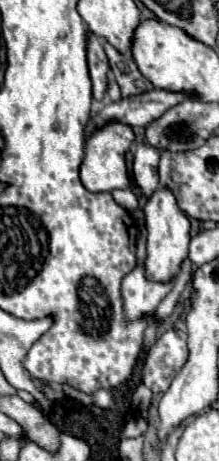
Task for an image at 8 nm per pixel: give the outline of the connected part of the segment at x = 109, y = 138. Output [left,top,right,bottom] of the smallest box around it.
[80,123,134,193]

